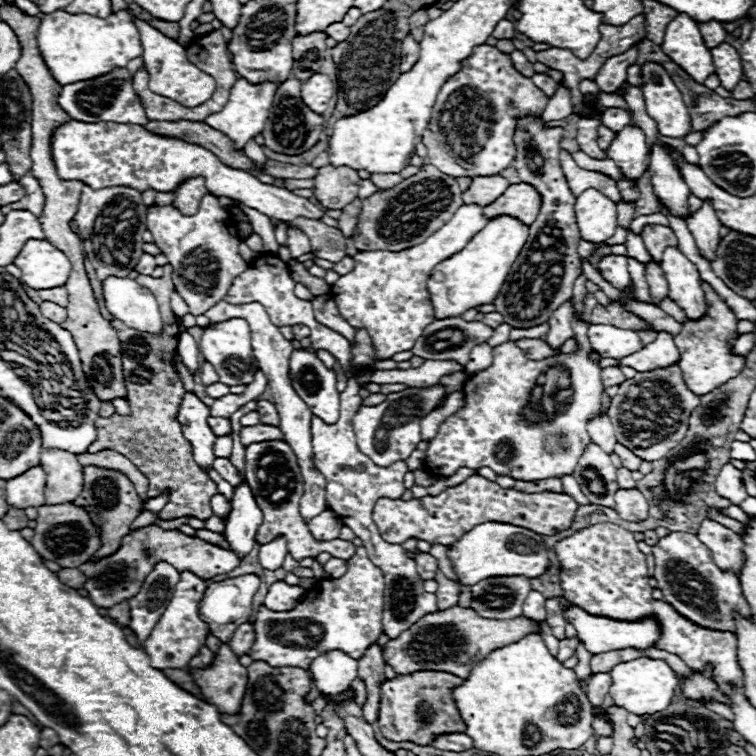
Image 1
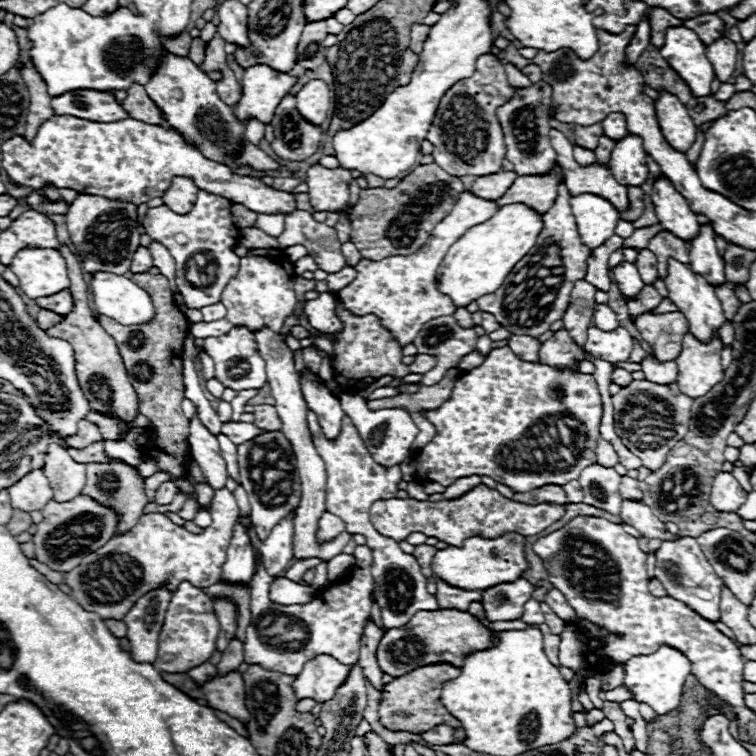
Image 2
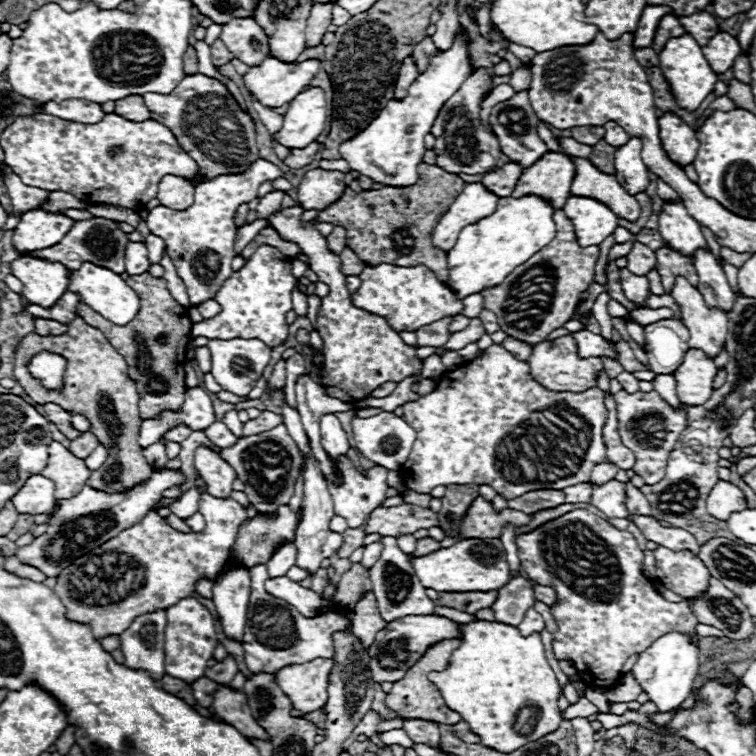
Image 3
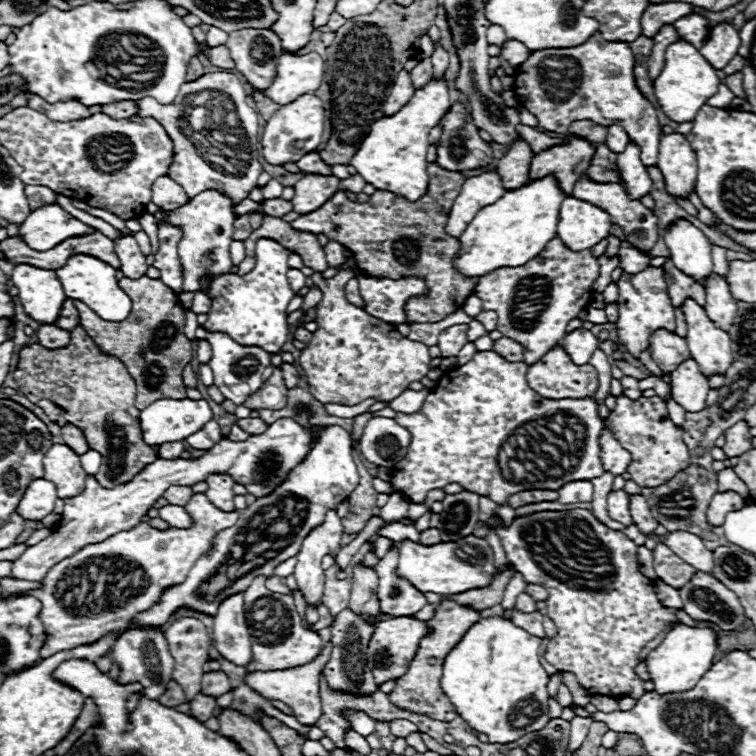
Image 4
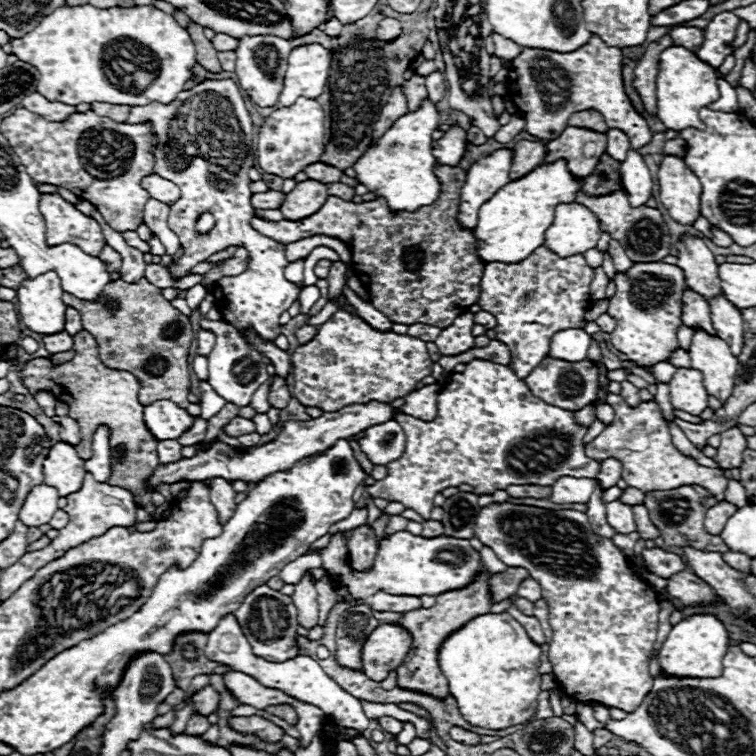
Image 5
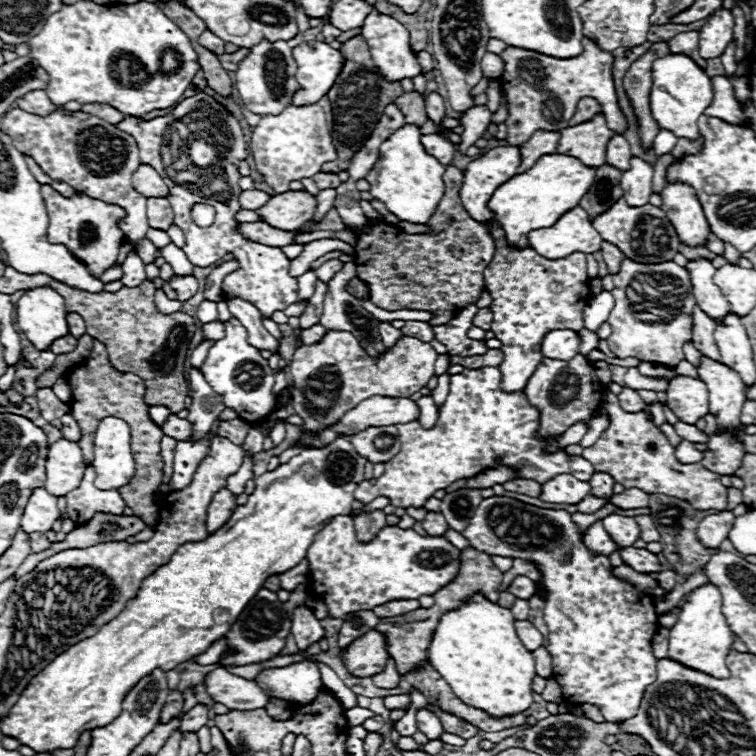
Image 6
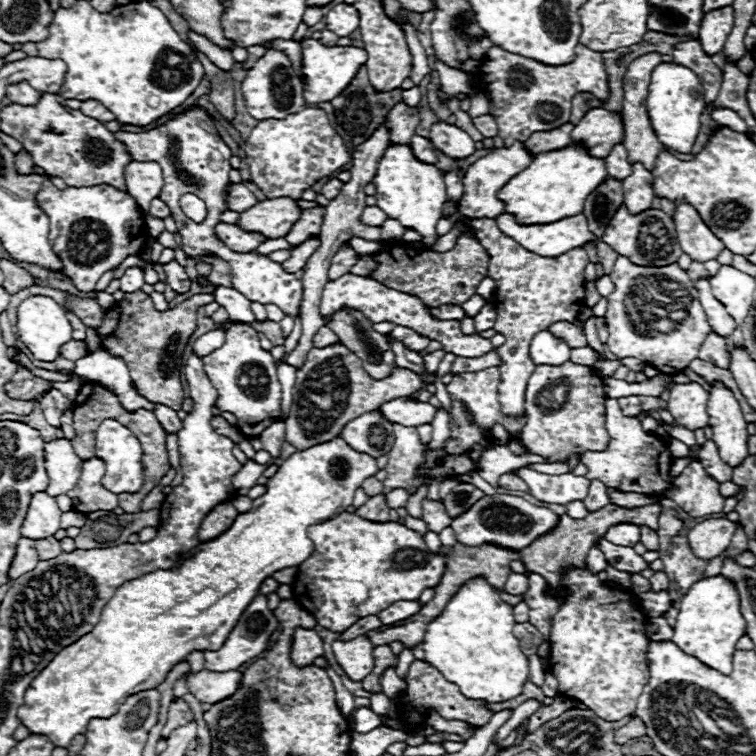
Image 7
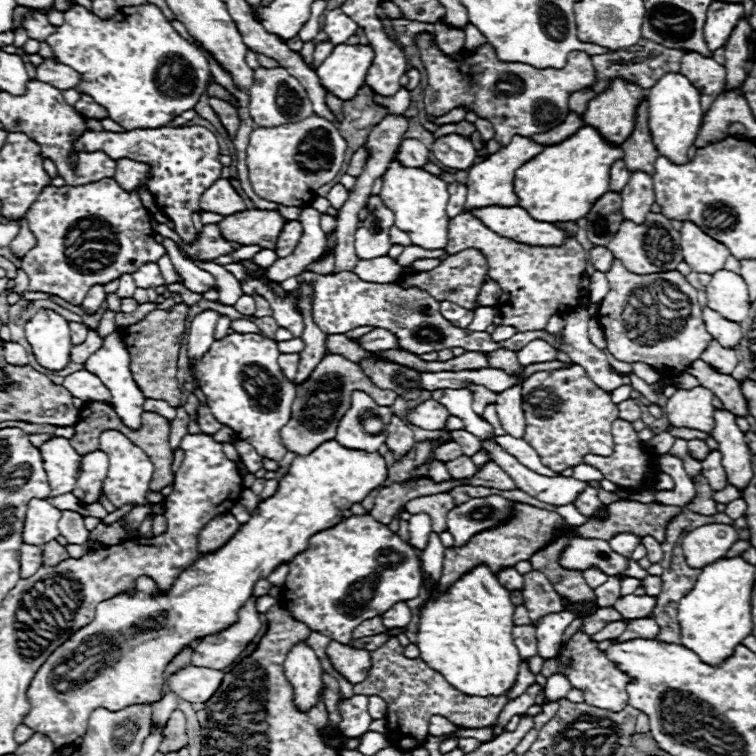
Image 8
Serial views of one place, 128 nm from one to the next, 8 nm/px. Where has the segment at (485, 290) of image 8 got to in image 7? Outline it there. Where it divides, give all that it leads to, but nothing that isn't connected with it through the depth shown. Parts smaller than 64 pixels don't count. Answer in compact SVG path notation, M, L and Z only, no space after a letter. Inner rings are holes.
M474 294L474 298L470 298L470 300L468 300L468 302L466 302L462 308L464 308L466 316L474 318L474 314L478 314L478 310L480 310L482 306L486 306L484 298L482 298L482 296L478 296L478 294Z

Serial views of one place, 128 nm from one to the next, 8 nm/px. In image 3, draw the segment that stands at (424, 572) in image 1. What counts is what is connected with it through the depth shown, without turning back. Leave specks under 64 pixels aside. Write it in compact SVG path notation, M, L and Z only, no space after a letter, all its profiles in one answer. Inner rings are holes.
M422 538L416 542L416 550L414 550L414 556L426 556L434 550L440 550L440 542L432 540L432 538Z

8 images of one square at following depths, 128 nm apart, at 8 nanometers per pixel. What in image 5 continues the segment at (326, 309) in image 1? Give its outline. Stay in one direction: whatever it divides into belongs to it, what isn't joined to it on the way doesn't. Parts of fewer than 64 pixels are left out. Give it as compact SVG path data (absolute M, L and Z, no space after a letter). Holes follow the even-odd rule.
M298 260L298 262L290 262L284 270L284 276L294 282L296 286L304 286L302 284L302 270L304 270L304 260Z

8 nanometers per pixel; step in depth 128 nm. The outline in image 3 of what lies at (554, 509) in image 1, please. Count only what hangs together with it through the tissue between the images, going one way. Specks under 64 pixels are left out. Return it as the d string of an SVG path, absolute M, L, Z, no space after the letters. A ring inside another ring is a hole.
M478 496L470 504L470 510L466 510L466 516L462 516L458 540L500 538L506 524L512 524L514 528L522 528L530 522L532 522L532 514L512 510L512 508L504 508L498 512L498 510L494 510L492 502ZM400 504L400 506L378 506L366 520L364 532L366 534L382 534L382 536L404 536L414 534L416 530L440 526L438 514L430 508L420 508L416 504Z

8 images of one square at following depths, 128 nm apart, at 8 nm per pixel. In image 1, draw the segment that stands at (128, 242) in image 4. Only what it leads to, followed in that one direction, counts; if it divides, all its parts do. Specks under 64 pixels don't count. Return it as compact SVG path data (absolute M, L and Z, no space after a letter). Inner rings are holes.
M142 254L142 258L136 264L136 272L138 274L152 274L152 270L156 268L156 260L152 254Z

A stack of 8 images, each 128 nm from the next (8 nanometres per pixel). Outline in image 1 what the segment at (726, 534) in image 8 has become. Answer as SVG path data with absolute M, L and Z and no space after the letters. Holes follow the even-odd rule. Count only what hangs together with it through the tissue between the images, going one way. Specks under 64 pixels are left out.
M730 462L722 466L718 478L716 478L716 492L724 498L728 498L732 504L740 504L748 498L746 486L742 482L742 470L734 468Z

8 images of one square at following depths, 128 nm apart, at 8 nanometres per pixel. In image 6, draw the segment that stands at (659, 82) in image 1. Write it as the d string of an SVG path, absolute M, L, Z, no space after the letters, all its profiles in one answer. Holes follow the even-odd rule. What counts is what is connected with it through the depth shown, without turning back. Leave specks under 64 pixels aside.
M666 182L660 196L662 210L666 210L672 226L678 230L680 240L688 246L706 244L710 226L702 212L696 190L684 182Z

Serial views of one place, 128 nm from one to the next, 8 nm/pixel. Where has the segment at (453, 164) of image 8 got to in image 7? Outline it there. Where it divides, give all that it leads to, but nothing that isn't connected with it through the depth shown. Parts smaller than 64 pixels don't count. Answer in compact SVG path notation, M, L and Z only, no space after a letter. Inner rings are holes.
M436 120L430 128L430 140L434 142L434 146L452 156L452 158L464 158L470 156L476 148L474 148L474 140L460 130L458 126L452 126L444 120Z

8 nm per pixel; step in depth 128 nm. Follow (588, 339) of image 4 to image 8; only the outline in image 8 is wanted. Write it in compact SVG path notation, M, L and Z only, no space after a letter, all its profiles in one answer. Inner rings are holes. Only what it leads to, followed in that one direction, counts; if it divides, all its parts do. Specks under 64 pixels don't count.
M536 338L534 342L528 342L520 352L518 360L528 366L528 364L540 364L540 362L554 362L558 360L558 350L550 346L546 340Z

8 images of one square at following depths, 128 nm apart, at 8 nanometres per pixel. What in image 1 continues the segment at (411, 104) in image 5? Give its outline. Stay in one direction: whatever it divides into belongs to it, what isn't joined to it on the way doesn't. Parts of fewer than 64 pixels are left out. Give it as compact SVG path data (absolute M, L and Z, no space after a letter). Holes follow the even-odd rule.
M416 10L412 16L410 16L410 34L420 42L422 40L422 36L424 36L424 26L426 26L426 22L428 22L430 18L428 18L428 12L426 10Z

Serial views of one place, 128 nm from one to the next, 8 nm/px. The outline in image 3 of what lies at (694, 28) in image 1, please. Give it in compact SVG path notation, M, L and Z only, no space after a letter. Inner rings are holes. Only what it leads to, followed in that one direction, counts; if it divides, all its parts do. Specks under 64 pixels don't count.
M682 34L678 38L670 38L658 56L660 56L660 68L666 76L666 80L670 82L670 88L676 96L678 106L682 106L690 112L696 110L702 104L702 100L714 90L714 84L718 80L716 72L710 68L708 60L702 54L702 46L690 34Z

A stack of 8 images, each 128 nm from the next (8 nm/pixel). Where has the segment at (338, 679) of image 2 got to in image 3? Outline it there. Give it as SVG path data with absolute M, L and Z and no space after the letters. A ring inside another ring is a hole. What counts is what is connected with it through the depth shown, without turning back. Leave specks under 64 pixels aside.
M316 658L306 664L286 666L276 672L276 680L296 710L312 712L328 700L328 676L334 666L330 658Z

